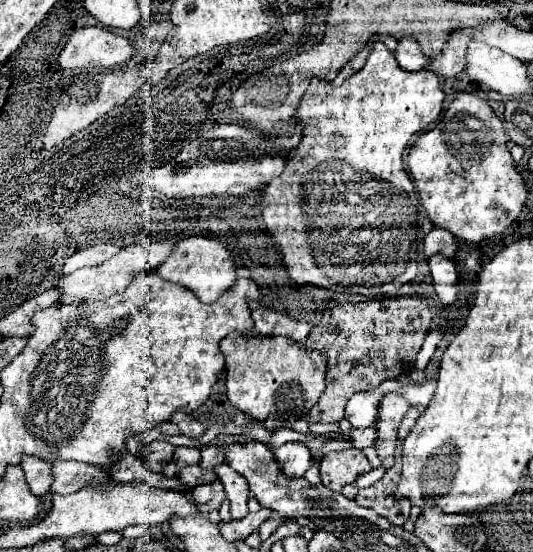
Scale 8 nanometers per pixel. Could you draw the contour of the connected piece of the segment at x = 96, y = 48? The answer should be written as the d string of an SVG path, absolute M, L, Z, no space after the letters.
M80 28L68 38L58 64L62 68L98 68L110 70L130 62L136 46L124 36L116 36L104 28Z

